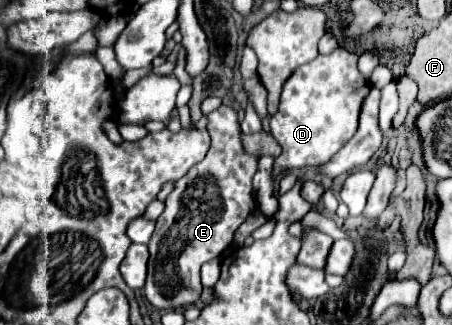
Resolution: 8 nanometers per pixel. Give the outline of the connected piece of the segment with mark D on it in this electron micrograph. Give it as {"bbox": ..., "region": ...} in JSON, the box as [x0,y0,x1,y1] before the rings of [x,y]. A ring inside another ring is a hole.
{"bbox":[270,48,370,180],"region":[[[336,48],[332,54],[300,66],[286,80],[280,108],[270,118],[272,136],[282,146],[282,154],[272,166],[272,180],[296,168],[322,166],[356,134],[360,108],[370,92],[370,80],[360,74],[356,62],[358,54]]]}

